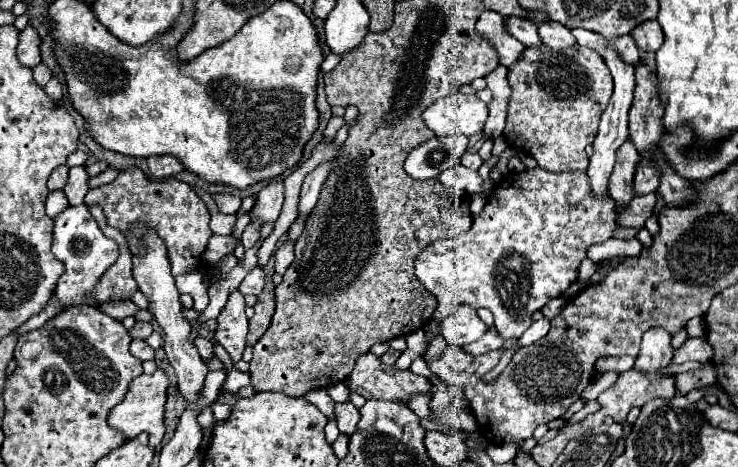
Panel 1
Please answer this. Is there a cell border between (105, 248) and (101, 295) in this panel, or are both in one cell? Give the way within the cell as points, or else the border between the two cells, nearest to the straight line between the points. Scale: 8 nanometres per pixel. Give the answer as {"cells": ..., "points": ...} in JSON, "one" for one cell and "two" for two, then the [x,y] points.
{"cells":"two","points":[[97,222],[102,234],[112,239],[119,246],[117,260],[97,281],[92,292],[87,295],[90,300],[96,301],[97,304]]}

